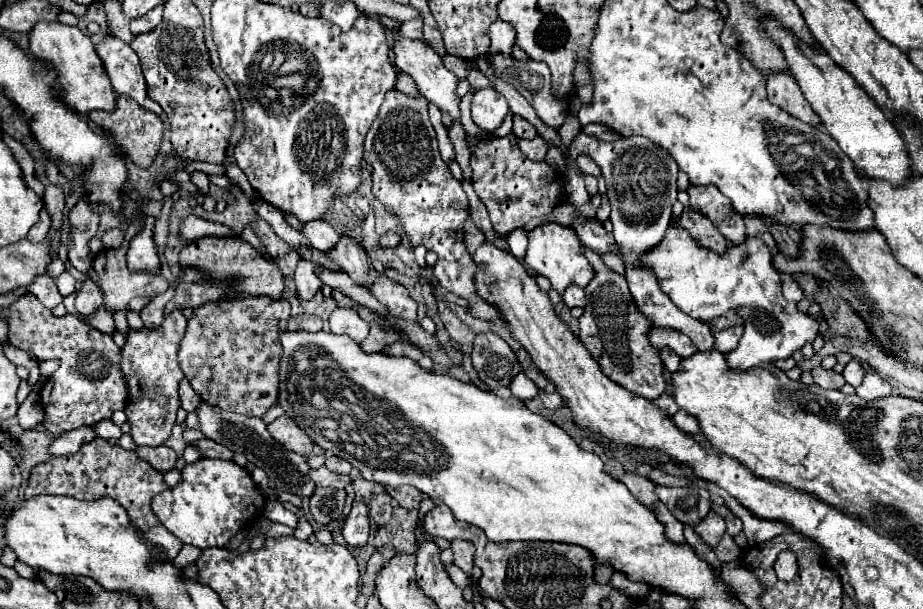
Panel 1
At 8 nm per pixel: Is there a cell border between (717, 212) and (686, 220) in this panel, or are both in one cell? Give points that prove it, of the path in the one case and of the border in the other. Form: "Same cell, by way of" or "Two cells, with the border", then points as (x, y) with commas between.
Two cells, with the border (690, 207), (690, 210), (699, 212), (701, 215), (706, 216), (709, 221), (712, 221), (716, 230), (724, 236), (730, 246)

